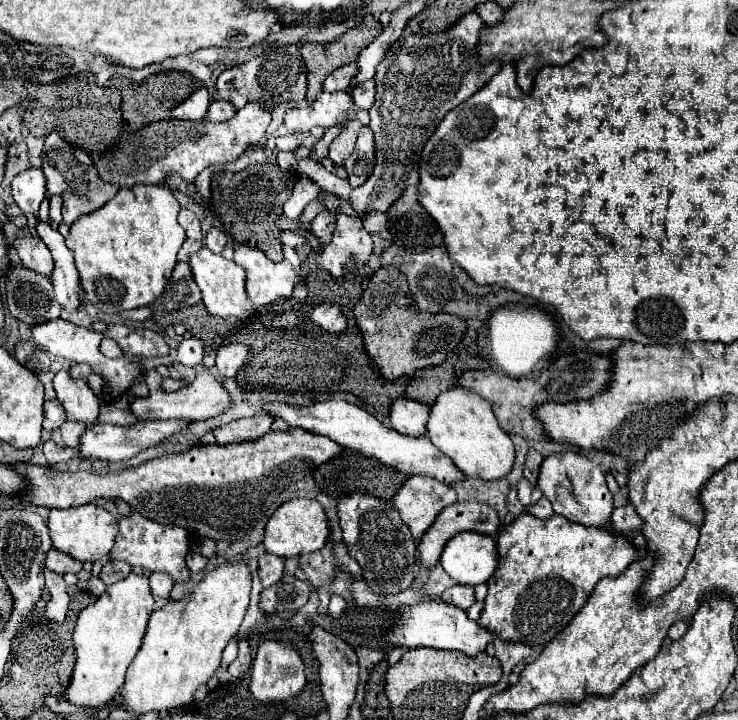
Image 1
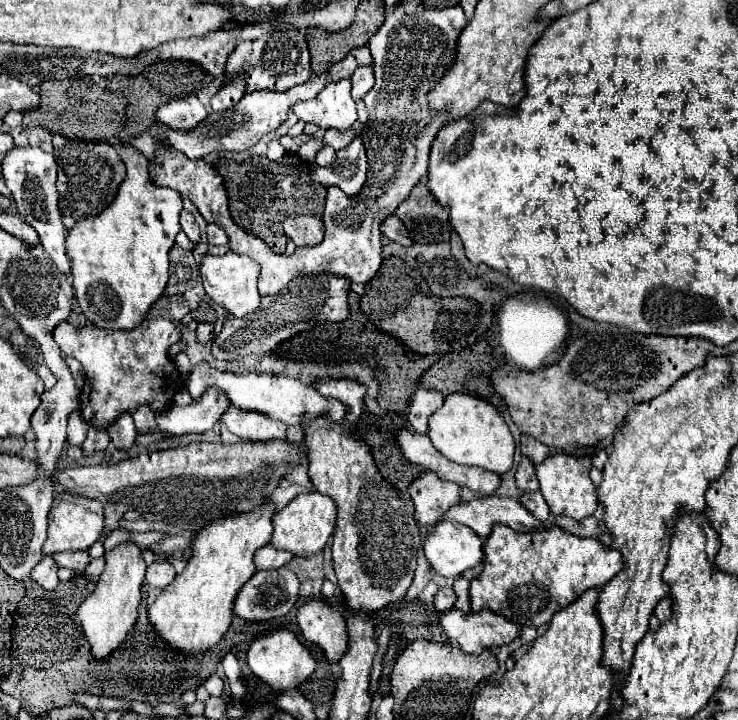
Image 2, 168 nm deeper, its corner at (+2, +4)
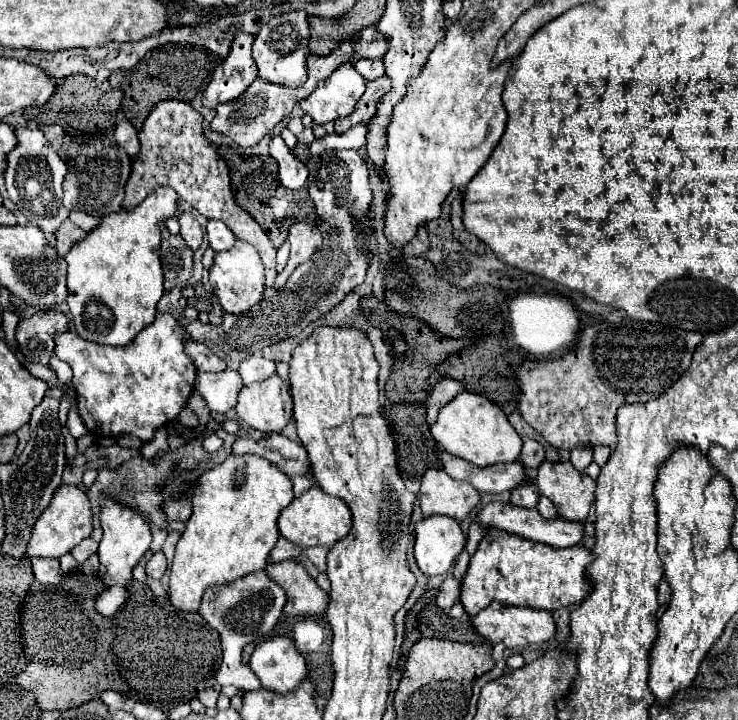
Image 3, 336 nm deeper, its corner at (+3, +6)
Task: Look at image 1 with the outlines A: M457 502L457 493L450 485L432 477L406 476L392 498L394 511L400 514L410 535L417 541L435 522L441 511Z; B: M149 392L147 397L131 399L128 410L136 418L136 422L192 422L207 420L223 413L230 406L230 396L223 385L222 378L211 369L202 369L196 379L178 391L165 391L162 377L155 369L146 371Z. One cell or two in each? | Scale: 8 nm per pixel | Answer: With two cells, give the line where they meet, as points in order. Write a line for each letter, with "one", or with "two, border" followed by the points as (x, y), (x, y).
A: one
B: one

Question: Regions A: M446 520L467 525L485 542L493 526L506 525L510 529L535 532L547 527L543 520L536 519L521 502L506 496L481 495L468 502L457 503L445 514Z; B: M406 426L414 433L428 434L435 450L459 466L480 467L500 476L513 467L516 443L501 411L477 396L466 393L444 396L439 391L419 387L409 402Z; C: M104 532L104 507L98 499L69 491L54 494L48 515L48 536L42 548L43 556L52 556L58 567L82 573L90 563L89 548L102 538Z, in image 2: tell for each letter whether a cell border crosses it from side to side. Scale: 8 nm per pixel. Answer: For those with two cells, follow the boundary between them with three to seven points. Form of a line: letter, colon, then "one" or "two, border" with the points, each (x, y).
A: one
B: two, border (444, 396), (442, 404), (427, 421), (428, 433)
C: two, border (87, 550), (58, 551), (52, 556)

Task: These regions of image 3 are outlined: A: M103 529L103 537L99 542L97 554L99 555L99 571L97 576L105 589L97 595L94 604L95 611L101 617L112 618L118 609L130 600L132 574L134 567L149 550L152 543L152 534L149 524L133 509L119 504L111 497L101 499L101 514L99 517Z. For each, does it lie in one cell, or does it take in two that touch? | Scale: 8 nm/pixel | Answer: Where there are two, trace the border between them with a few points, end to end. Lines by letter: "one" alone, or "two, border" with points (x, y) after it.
A: one

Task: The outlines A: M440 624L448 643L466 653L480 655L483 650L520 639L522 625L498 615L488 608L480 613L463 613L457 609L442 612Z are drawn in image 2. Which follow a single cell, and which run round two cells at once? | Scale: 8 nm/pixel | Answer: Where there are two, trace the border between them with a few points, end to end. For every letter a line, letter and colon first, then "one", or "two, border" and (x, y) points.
A: one

